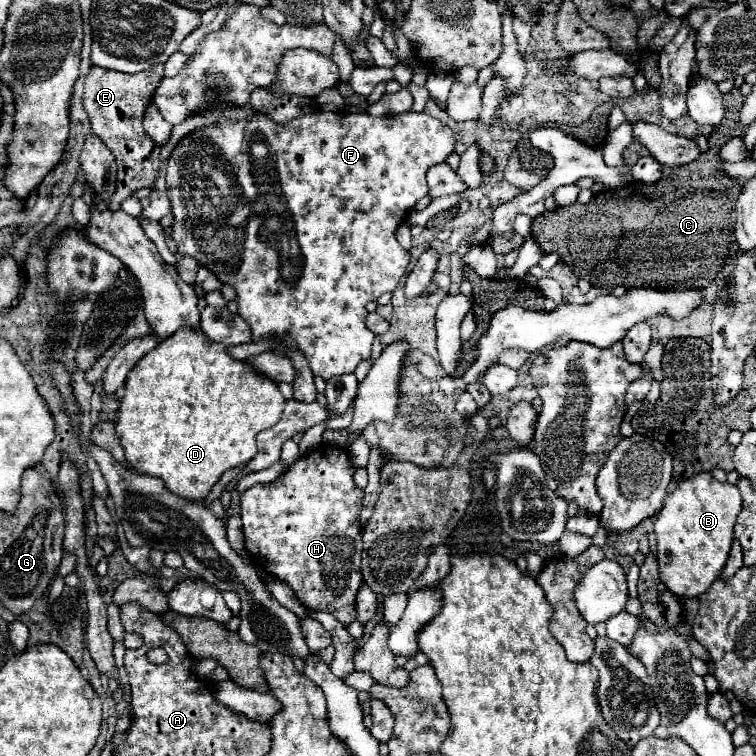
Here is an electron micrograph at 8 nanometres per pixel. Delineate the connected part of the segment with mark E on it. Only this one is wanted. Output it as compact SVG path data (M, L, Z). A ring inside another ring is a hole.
M163 65L141 73L119 73L101 67L91 67L85 79L83 107L91 121L91 133L97 135L115 155L117 161L117 191L109 203L111 211L121 209L121 201L131 197L141 187L151 187L159 177L159 145L143 131L143 113L151 103L155 89L163 79Z

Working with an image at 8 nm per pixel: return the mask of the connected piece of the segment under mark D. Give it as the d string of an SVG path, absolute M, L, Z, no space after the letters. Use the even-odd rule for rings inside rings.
M181 327L147 353L127 375L115 429L131 469L159 477L171 493L197 501L207 497L227 469L255 457L255 435L281 419L283 405L285 397L273 379L257 373L247 361L233 359L223 343L209 341L199 329Z

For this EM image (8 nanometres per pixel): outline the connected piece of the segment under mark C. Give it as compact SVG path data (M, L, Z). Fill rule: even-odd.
M739 87L725 93L725 117L717 145L685 167L665 167L661 181L653 185L633 181L629 189L601 191L587 205L573 203L537 215L531 235L541 251L559 253L579 279L601 289L615 289L619 285L625 289L713 287L709 283L725 279L737 257L733 207L743 181L725 175L717 151L727 139L743 135L739 123L743 103L745 97Z

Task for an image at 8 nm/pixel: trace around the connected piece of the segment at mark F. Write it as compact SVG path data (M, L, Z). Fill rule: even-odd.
M313 111L303 117L297 117L285 125L275 125L269 117L261 113L253 113L249 119L231 123L221 121L215 127L205 127L201 131L191 133L181 141L181 145L173 151L167 167L167 187L169 197L173 203L173 215L175 225L171 237L175 239L179 253L191 255L199 261L199 265L205 265L209 271L213 271L219 281L229 283L237 291L237 303L239 303L239 315L251 325L253 335L259 339L275 339L277 349L273 353L289 353L289 347L297 345L311 369L313 375L323 377L325 381L333 375L353 373L355 367L371 357L371 345L375 335L365 327L367 301L375 301L379 295L387 291L395 291L399 285L399 279L405 275L409 265L409 251L405 251L399 241L395 239L395 231L403 217L409 213L409 209L427 195L427 181L425 173L429 167L445 163L447 155L455 151L455 133L451 127L443 125L441 121L433 119L427 113L401 113L401 115L383 115L383 117L371 117L369 113L349 113L349 111Z

